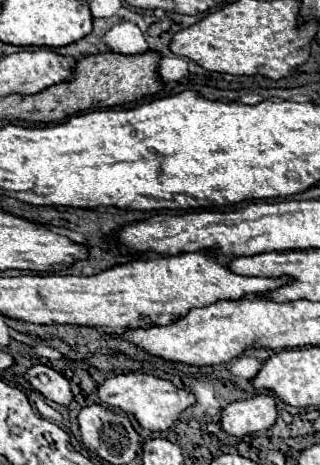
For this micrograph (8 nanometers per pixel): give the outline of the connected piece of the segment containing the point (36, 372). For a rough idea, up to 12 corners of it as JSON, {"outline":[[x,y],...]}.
{"outline":[[47,365],[27,371],[29,383],[47,399],[69,405],[69,381]]}

